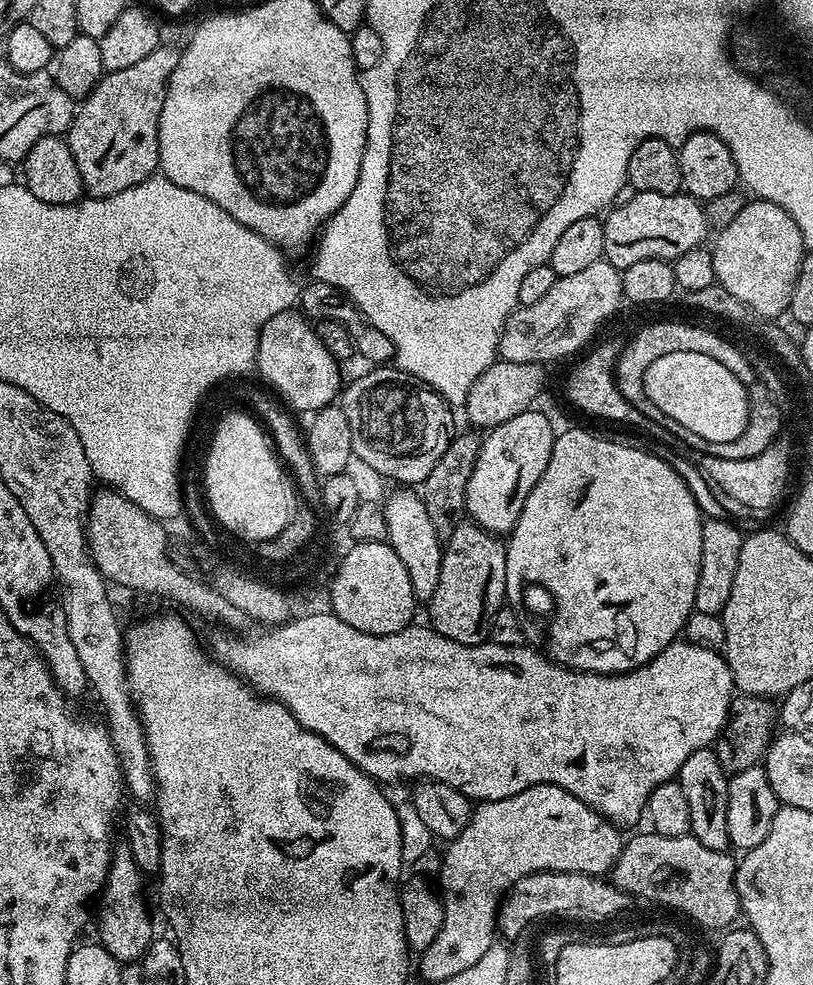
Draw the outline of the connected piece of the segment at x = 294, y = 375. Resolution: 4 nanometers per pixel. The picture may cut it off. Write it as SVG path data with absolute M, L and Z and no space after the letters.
M296 310L274 314L274 318L262 326L256 351L256 368L264 375L263 383L297 413L315 414L321 408L329 407L342 388L341 365L326 350L326 346L322 346L308 317Z

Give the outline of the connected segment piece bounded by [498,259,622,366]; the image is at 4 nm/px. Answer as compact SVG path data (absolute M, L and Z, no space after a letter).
M602 259L594 262L594 266L588 267L586 270L580 271L578 274L570 274L569 276L561 276L556 279L554 286L550 286L550 290L538 302L534 302L534 306L520 306L509 316L508 321L504 323L504 329L500 331L500 346L498 349L499 359L509 360L510 362L530 362L531 364L547 365L547 360L560 360L563 356L568 356L571 352L576 352L600 327L603 326L604 320L608 320L616 312L616 307L622 304L622 293L620 290L620 273L621 269L615 268L608 260Z

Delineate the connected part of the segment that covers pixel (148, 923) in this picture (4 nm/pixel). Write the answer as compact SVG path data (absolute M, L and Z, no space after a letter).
M128 850L117 851L113 855L112 863L108 866L108 877L98 896L100 913L97 916L95 913L94 924L96 920L96 928L100 931L98 943L110 950L110 954L114 954L121 965L139 961L154 939L152 920L148 917L148 904L144 901L144 881L145 874L135 864Z

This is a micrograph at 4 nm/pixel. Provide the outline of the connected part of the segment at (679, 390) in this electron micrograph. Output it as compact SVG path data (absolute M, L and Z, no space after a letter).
M675 352L666 354L663 361L655 364L647 371L644 379L644 390L650 394L651 400L656 400L668 416L676 416L679 424L688 424L692 433L700 432L700 436L708 436L708 440L732 440L740 428L748 428L749 389L744 389L745 381L735 376L722 362L710 358L710 354L701 352Z

